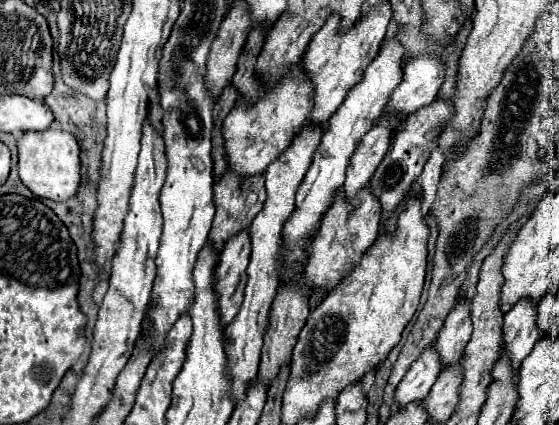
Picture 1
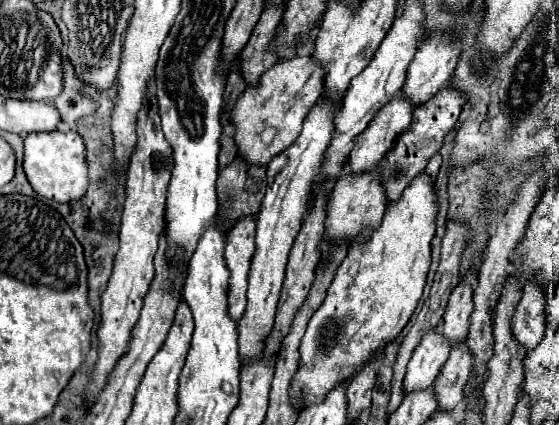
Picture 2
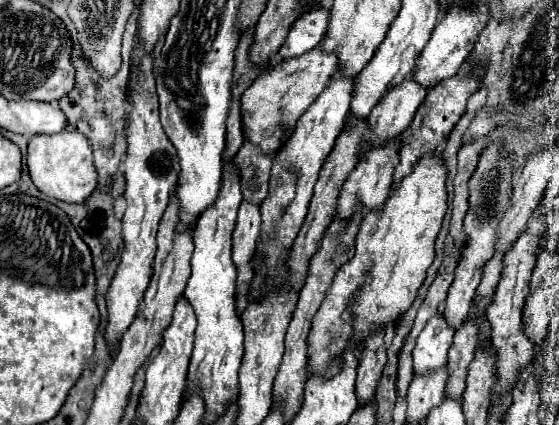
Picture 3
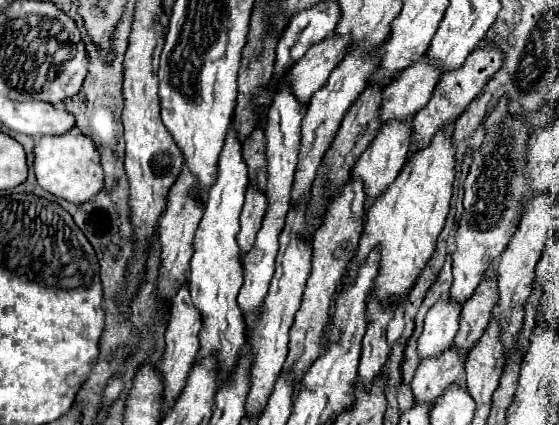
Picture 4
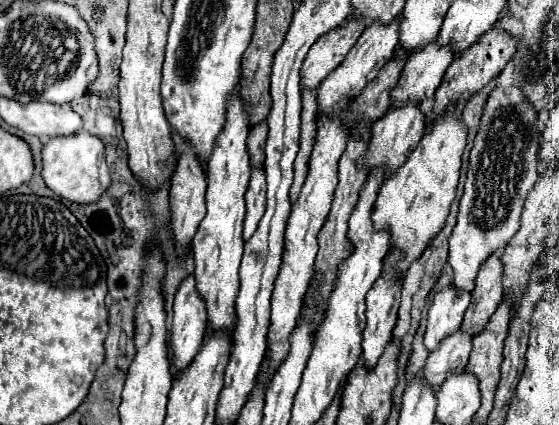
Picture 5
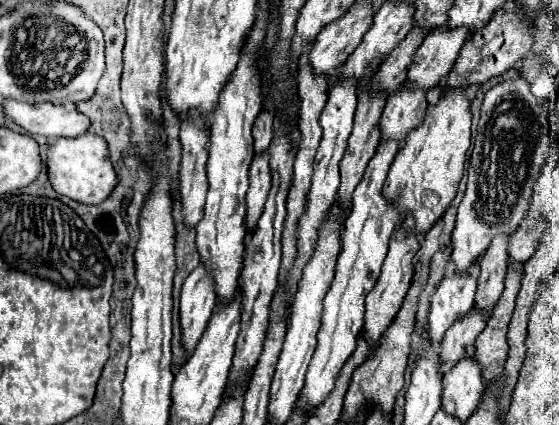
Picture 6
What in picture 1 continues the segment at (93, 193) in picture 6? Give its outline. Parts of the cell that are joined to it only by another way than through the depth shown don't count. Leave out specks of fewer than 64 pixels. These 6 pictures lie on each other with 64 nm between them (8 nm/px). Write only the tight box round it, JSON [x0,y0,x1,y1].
[18,126,82,202]

